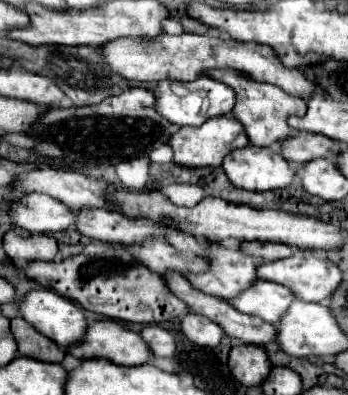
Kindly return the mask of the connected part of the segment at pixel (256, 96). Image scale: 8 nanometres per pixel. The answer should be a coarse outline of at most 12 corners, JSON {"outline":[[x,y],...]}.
{"outline":[[231,68],[207,76],[235,90],[233,118],[255,146],[289,136],[305,98]]}

